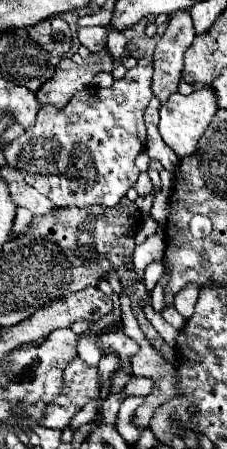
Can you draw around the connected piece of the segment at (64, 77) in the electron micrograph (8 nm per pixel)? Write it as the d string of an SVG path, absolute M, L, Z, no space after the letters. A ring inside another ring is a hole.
M69 57L59 63L59 71L55 71L53 79L49 79L39 91L37 101L41 105L53 105L55 109L63 109L77 91L83 91L93 85L93 77L99 73L99 65L77 65Z

